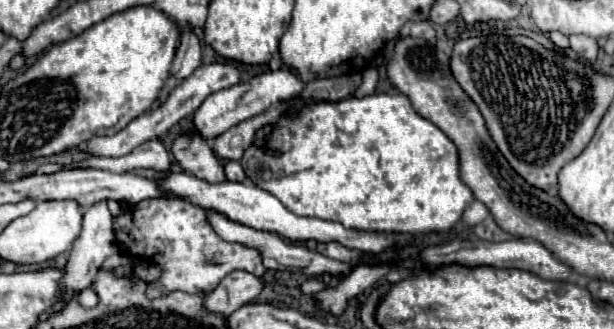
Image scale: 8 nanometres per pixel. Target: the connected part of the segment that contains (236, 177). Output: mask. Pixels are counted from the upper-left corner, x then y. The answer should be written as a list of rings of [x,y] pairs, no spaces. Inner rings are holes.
[[[232,160],[226,162],[224,174],[226,174],[226,178],[228,178],[230,182],[244,182],[244,180],[246,180],[246,174],[244,174],[242,166],[240,166],[238,162],[232,162]]]

